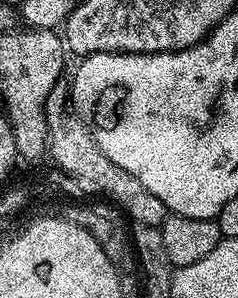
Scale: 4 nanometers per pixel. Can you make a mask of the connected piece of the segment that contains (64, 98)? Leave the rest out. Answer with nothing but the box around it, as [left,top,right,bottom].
[44,84,170,227]

